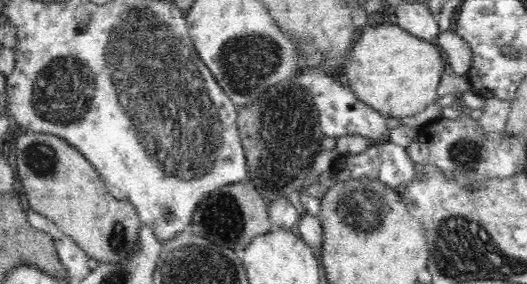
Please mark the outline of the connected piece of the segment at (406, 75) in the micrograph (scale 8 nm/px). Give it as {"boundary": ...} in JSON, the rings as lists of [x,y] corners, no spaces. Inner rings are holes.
{"boundary":[[[384,22],[371,28],[361,29],[351,48],[345,72],[351,91],[363,104],[370,106],[386,118],[404,118],[424,111],[430,104],[433,104],[434,100],[439,98],[436,90],[442,80],[445,67],[446,60],[442,58],[440,48],[435,41],[410,35],[400,25]]]}

